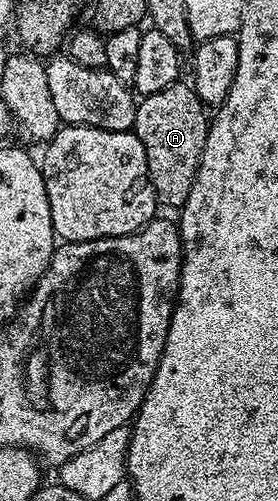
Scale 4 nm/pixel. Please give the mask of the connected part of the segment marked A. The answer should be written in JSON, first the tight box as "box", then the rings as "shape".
{"box":[131,79,210,211],"shape":[[[181,79],[171,87],[163,87],[163,91],[155,91],[155,95],[147,95],[137,101],[131,131],[143,143],[151,187],[162,206],[170,205],[173,211],[177,211],[187,203],[191,183],[195,183],[195,175],[199,171],[199,159],[207,143],[210,120],[207,106],[201,102],[192,84],[185,82],[184,85]]]}

